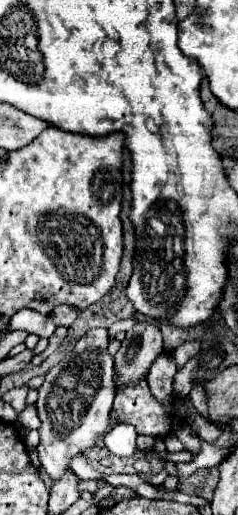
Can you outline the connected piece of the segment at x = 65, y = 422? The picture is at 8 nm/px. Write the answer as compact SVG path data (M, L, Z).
M92 328L76 344L70 360L56 364L40 386L36 400L40 414L40 444L38 456L42 468L52 480L58 480L70 466L70 458L94 446L98 436L104 436L108 428L108 414L116 396L114 358L108 352L108 330Z

